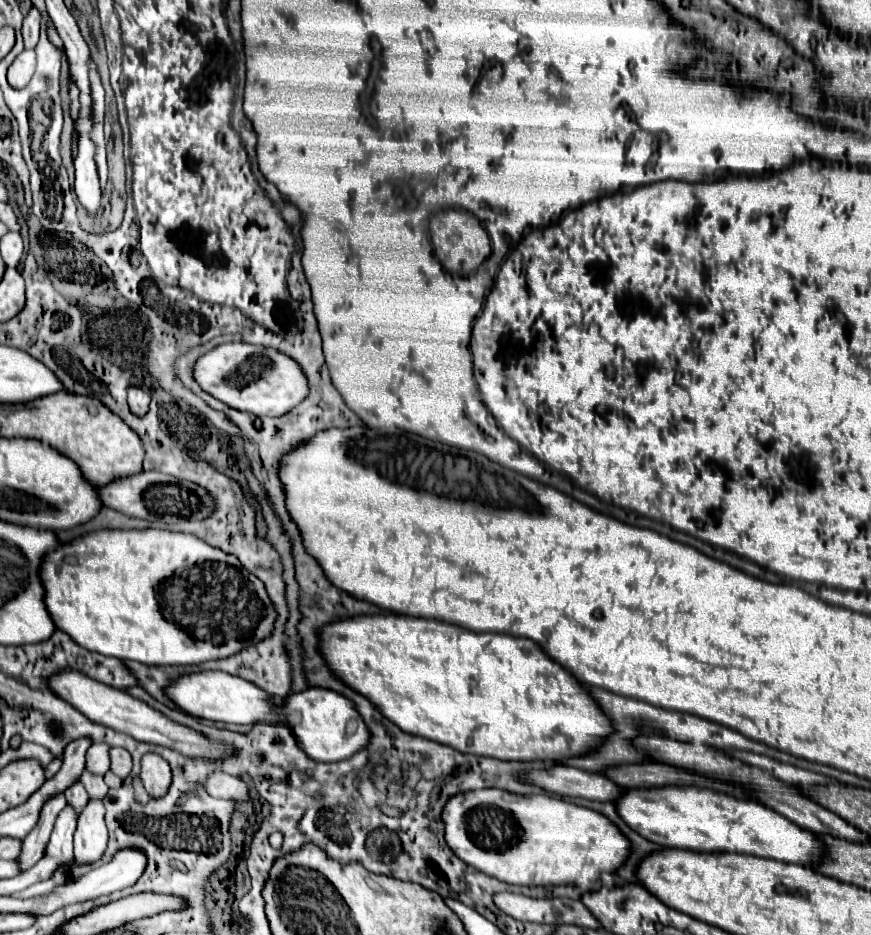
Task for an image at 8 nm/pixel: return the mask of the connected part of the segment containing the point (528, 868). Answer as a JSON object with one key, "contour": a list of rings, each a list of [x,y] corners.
{"contour":[[[492,788],[492,790],[472,790],[472,792],[452,796],[450,802],[444,806],[442,818],[444,818],[444,824],[446,824],[446,842],[460,860],[464,860],[472,868],[476,868],[476,870],[480,870],[480,872],[484,872],[484,874],[488,874],[496,880],[502,880],[506,884],[516,884],[516,886],[584,886],[584,888],[590,888],[590,886],[598,886],[598,884],[610,884],[610,874],[620,870],[626,864],[626,858],[632,852],[630,840],[604,814],[594,812],[594,810],[584,808],[584,806],[576,806],[576,804],[560,800],[560,798],[546,796],[546,794],[522,796],[522,794],[512,794],[508,790],[496,790],[496,788]]]}

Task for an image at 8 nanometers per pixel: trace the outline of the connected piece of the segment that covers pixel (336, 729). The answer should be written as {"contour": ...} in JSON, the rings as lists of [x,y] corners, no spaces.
{"contour":[[[194,672],[180,676],[166,694],[188,714],[214,722],[234,722],[234,724],[282,724],[292,730],[292,736],[300,750],[318,762],[340,762],[356,752],[368,748],[370,732],[364,724],[360,712],[346,696],[328,690],[310,686],[302,692],[288,694],[280,704],[272,704],[262,688],[256,684],[232,676],[226,672]]]}

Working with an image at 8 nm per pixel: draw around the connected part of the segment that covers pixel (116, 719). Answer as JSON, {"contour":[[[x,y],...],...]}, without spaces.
{"contour":[[[64,670],[56,676],[52,676],[50,678],[50,688],[54,688],[60,698],[68,700],[74,708],[78,708],[90,720],[100,722],[100,724],[116,730],[116,732],[128,734],[134,740],[164,746],[164,748],[172,748],[176,752],[180,752],[182,756],[200,758],[200,760],[206,760],[206,762],[224,762],[224,760],[236,756],[236,748],[232,744],[222,742],[222,740],[212,740],[204,732],[198,732],[198,730],[194,730],[186,724],[170,720],[166,714],[150,708],[146,702],[142,702],[142,700],[138,700],[138,698],[134,698],[134,696],[122,692],[122,690],[104,686],[104,684],[100,684],[100,682],[88,678],[88,676],[82,676],[80,672]]]}

